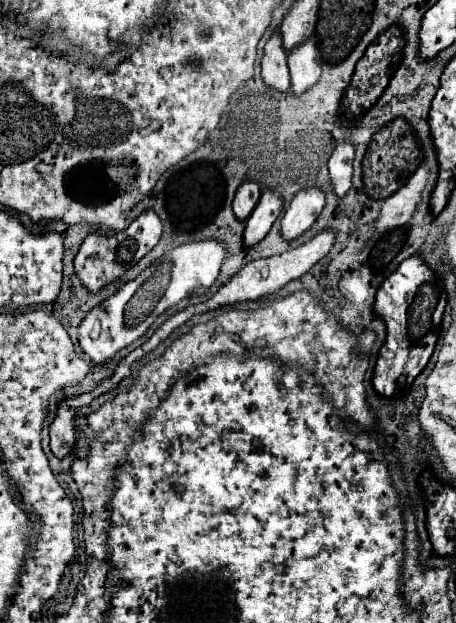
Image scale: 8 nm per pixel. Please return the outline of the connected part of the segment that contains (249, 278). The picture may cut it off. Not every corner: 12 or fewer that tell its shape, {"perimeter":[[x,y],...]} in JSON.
{"perimeter":[[325,229],[303,247],[257,259],[211,299],[169,317],[101,383],[111,389],[129,367],[197,313],[277,293],[323,259],[337,237]]}

